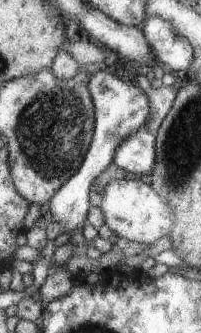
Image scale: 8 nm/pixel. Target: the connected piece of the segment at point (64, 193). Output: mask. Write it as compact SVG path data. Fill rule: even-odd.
M91 69L87 88L95 109L93 136L88 151L78 167L79 171L72 175L50 200L52 222L60 223L63 234L70 236L76 229L88 223L88 209L91 206L88 193L94 189L95 179L112 163L114 152L120 142L140 128L147 128L147 119L150 117L149 99L143 89L131 79L126 80L108 70Z

